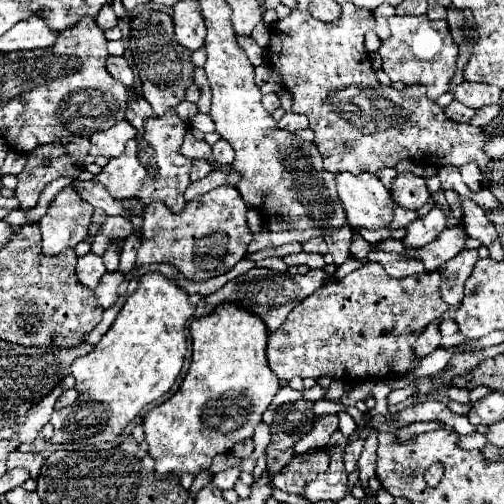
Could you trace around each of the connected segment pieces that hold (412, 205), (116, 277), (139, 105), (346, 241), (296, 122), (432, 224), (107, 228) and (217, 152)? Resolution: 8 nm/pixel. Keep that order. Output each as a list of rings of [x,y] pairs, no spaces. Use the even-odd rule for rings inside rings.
[[[397,173],[395,181],[391,185],[391,197],[399,207],[417,211],[427,203],[427,199],[431,195],[425,187],[423,177],[417,177],[413,173]]]
[[[121,271],[105,273],[105,279],[101,279],[101,283],[99,283],[97,291],[95,291],[95,295],[97,295],[97,299],[99,299],[99,305],[101,305],[103,309],[109,309],[109,307],[115,303],[115,299],[117,299],[117,287],[119,287],[123,281],[125,281],[125,277],[123,277]]]
[[[143,97],[135,99],[133,103],[129,103],[129,113],[125,115],[125,119],[127,119],[139,133],[145,131],[145,121],[147,121],[147,119],[155,119],[155,117],[157,117],[157,115],[153,113],[151,105],[149,105]]]
[[[345,225],[341,229],[337,229],[331,239],[327,239],[327,245],[329,245],[329,253],[333,257],[333,263],[339,267],[341,263],[345,263],[349,259],[349,245],[351,245],[351,227]]]
[[[293,111],[285,113],[283,119],[279,121],[279,127],[281,129],[287,129],[287,131],[299,131],[299,129],[307,129],[309,127],[309,119],[305,115],[297,115]]]
[[[433,207],[427,215],[417,217],[413,223],[409,223],[409,227],[405,227],[405,237],[403,237],[403,245],[405,249],[421,249],[427,243],[431,243],[445,227],[445,215],[439,207]]]
[[[107,217],[101,233],[105,233],[111,239],[127,239],[135,233],[135,227],[125,217]]]
[[[219,139],[213,145],[213,167],[219,169],[223,165],[229,165],[231,161],[233,161],[233,149],[223,139]]]

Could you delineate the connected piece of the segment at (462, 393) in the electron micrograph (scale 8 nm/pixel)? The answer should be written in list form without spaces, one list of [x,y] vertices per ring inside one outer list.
[[[450,386],[447,395],[450,400],[458,403],[467,404],[469,403],[469,389],[461,389],[458,387]]]

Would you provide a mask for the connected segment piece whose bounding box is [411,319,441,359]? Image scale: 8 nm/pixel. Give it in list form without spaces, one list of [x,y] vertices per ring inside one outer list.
[[[437,319],[437,321],[433,321],[431,325],[427,325],[425,327],[425,331],[417,337],[417,341],[413,343],[413,355],[417,357],[417,359],[423,359],[423,357],[427,357],[431,351],[435,351],[437,347],[439,347],[439,341],[441,341],[441,335],[439,335],[439,329],[437,329],[437,325],[439,325],[439,321],[441,319]]]

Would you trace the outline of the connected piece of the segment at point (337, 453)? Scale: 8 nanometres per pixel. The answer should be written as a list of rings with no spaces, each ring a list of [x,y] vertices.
[[[335,431],[327,443],[327,453],[331,457],[331,469],[323,475],[319,475],[317,479],[313,479],[313,483],[307,483],[307,487],[303,489],[303,497],[311,503],[317,501],[339,501],[345,497],[347,493],[347,473],[343,467],[343,447],[345,447],[347,439],[341,431]]]

